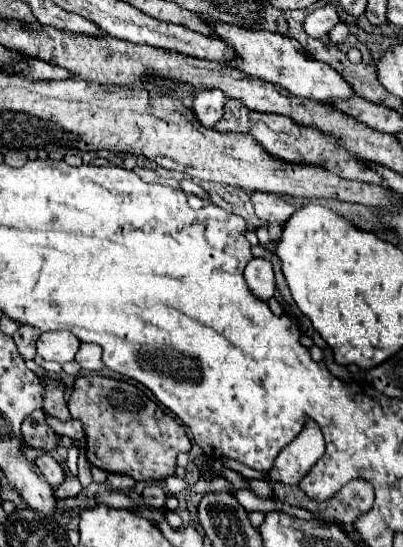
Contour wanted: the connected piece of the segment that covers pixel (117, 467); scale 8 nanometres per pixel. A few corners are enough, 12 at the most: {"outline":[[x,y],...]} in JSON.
{"outline":[[82,373],[68,409],[88,461],[174,475],[184,425],[138,383]]}

